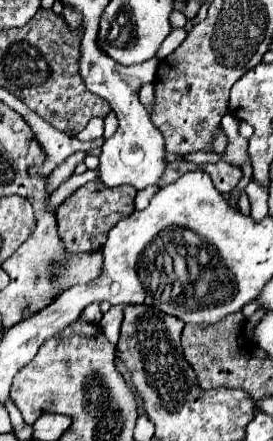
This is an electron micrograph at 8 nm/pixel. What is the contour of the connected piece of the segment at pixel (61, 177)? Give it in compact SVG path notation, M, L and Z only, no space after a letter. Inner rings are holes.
M74 153L74 155L70 155L64 163L60 163L60 165L52 171L52 175L48 177L48 191L50 191L50 193L56 191L56 187L60 187L60 185L72 175L74 167L76 167L80 161L84 161L84 157L86 157L86 153Z

